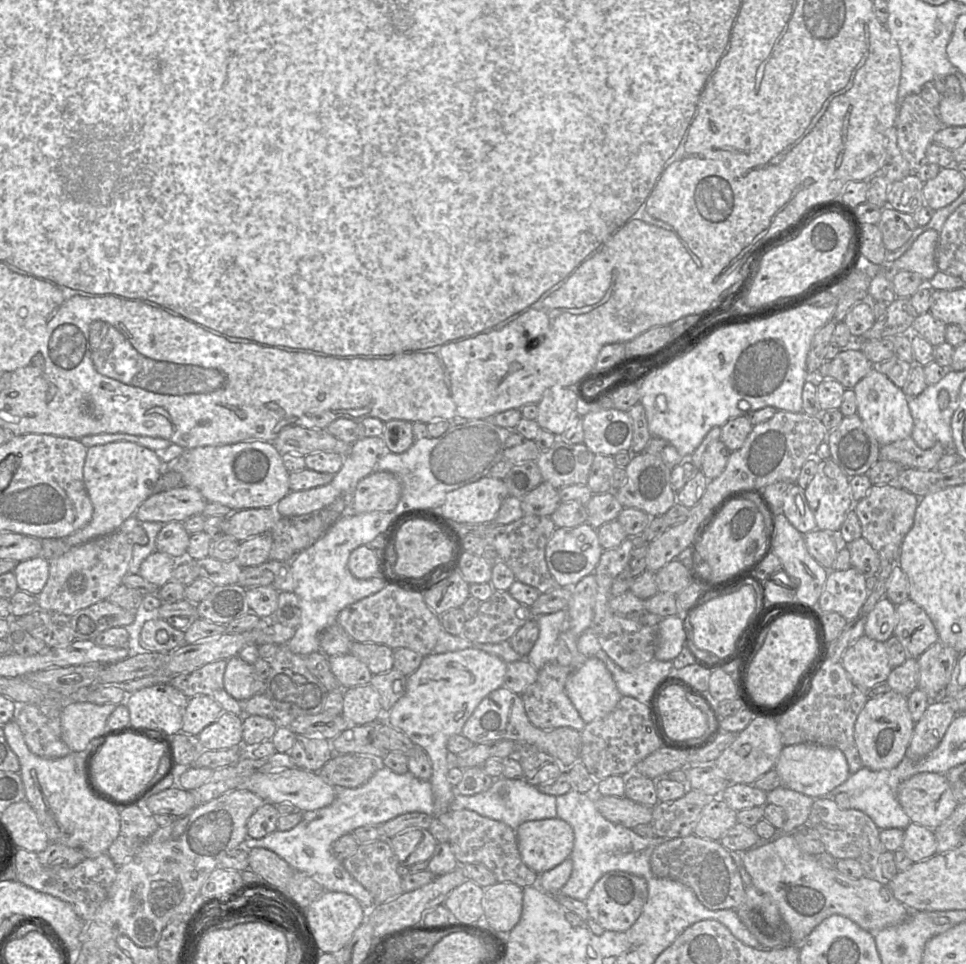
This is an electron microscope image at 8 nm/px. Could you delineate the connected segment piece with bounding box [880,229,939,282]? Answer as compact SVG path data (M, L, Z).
M929 229L919 235L911 247L891 264L883 264L880 271L890 274L891 280L898 271L910 271L929 281L939 270L936 263L936 250L939 233Z

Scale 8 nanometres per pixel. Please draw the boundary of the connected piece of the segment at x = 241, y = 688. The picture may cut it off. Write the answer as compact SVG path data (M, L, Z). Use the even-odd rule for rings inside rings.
M238 655L227 660L224 687L234 699L244 702L253 696L255 680L254 665L243 661Z

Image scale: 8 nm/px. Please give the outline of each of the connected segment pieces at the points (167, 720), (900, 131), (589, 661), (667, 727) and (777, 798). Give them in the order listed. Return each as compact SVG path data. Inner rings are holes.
M169 683L157 684L142 688L123 699L121 704L127 706L130 716L130 725L137 728L158 728L166 736L172 737L182 732L183 717L188 700L182 692Z
M909 94L899 104L895 122L897 143L907 160L911 173L917 174L927 162L926 150L933 142L934 135L943 127L937 109L931 107L920 94Z
M596 657L587 658L574 670L565 691L586 724L612 712L622 698L611 673Z
M668 686L661 693L658 708L664 730L672 739L695 739L707 731L704 711L687 700L679 686Z
M785 786L777 787L767 792L766 803L781 806L786 813L786 820L769 839L759 839L756 846L760 846L777 839L782 834L792 833L798 826L806 823L814 798L799 793Z

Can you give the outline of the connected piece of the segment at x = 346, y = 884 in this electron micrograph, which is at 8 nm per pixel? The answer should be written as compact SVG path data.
M384 766L379 769L366 783L356 788L335 787L335 799L328 806L303 812L303 819L292 829L287 831L275 830L263 838L247 837L243 842L246 849L266 848L283 858L295 871L300 871L313 877L325 890L345 892L356 899L368 910L372 908L374 898L370 892L354 879L345 869L341 860L332 853L332 844L341 836L352 833L355 829L366 825L381 825L399 815L410 812L421 812L434 815L434 800L430 780L421 780L412 773L397 774Z

